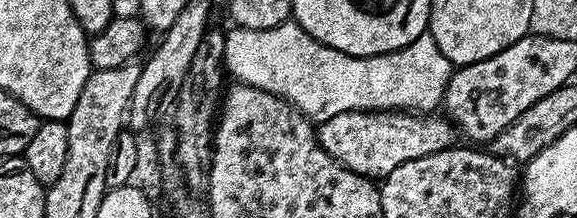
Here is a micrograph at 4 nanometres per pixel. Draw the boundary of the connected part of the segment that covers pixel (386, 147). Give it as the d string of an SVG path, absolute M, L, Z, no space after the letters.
M351 110L335 114L335 118L320 121L315 128L319 146L331 154L347 170L365 176L368 180L384 180L395 166L411 162L415 158L427 158L427 154L442 152L458 143L459 133L453 121L441 114L416 112L360 112Z

